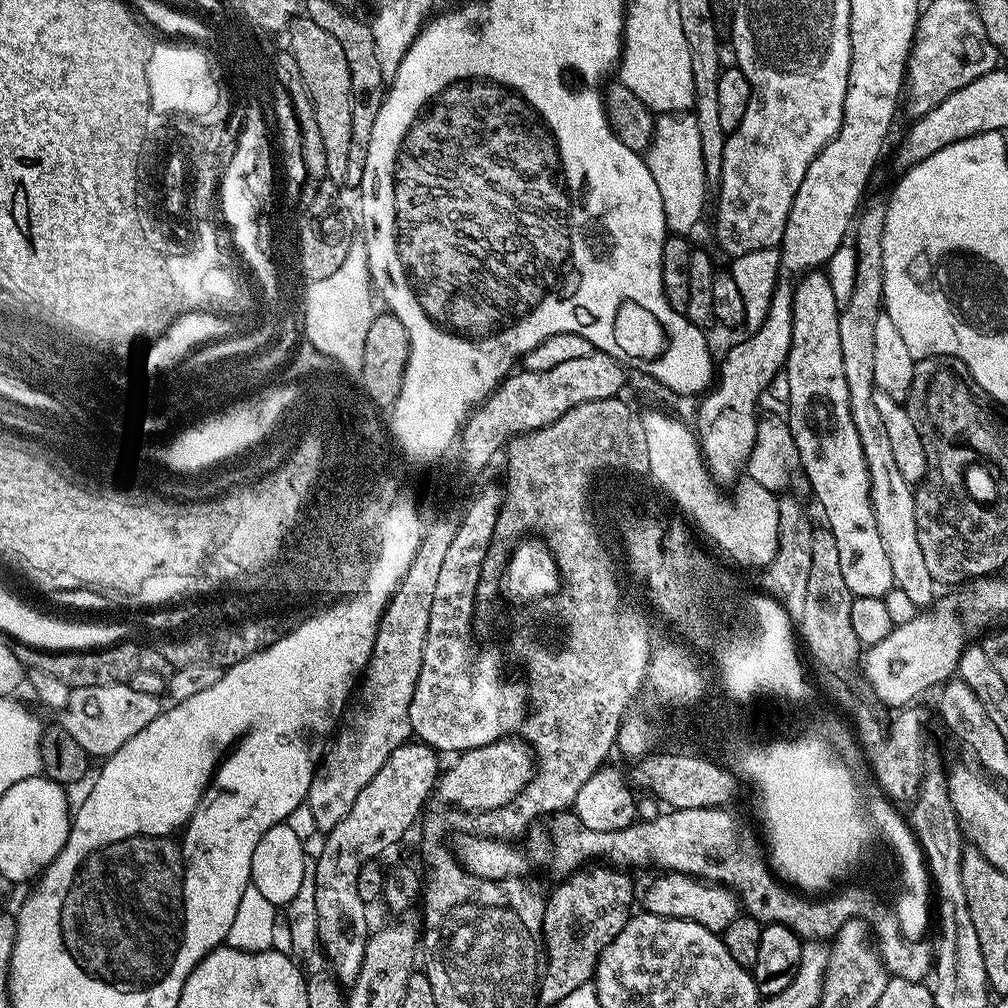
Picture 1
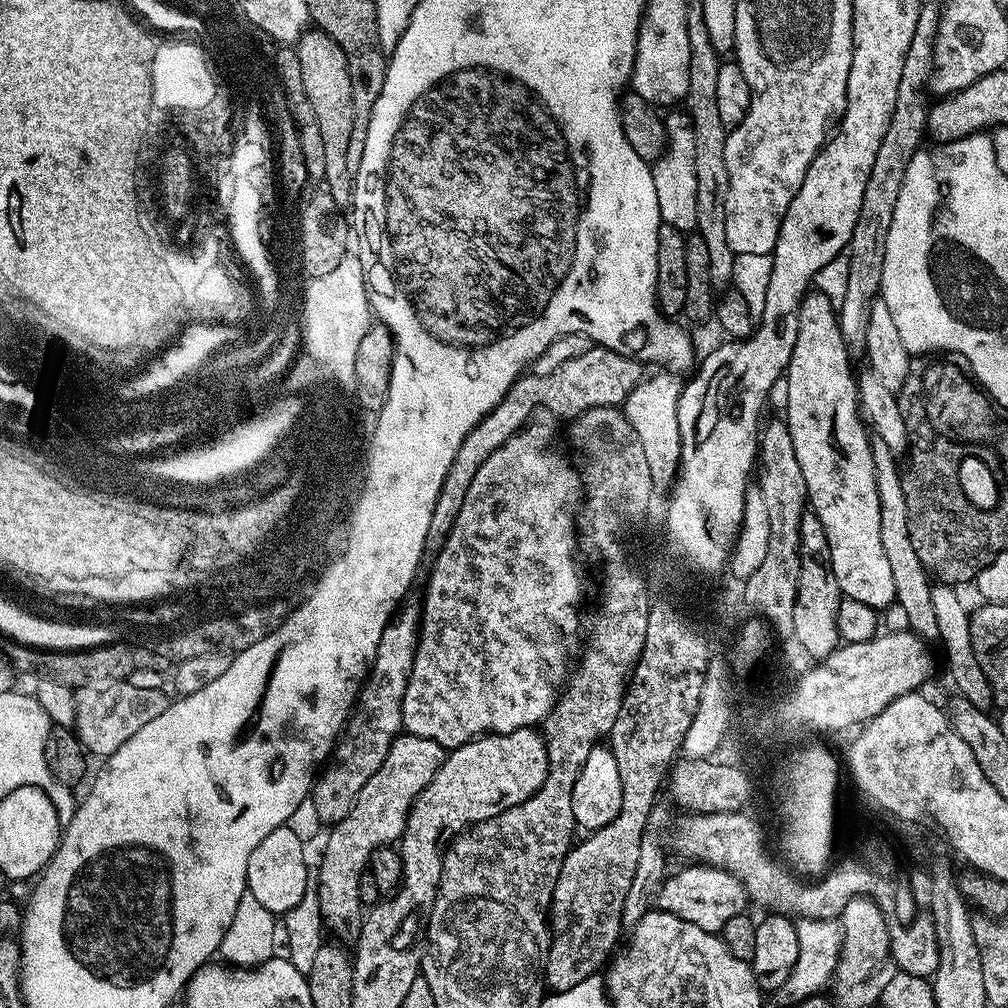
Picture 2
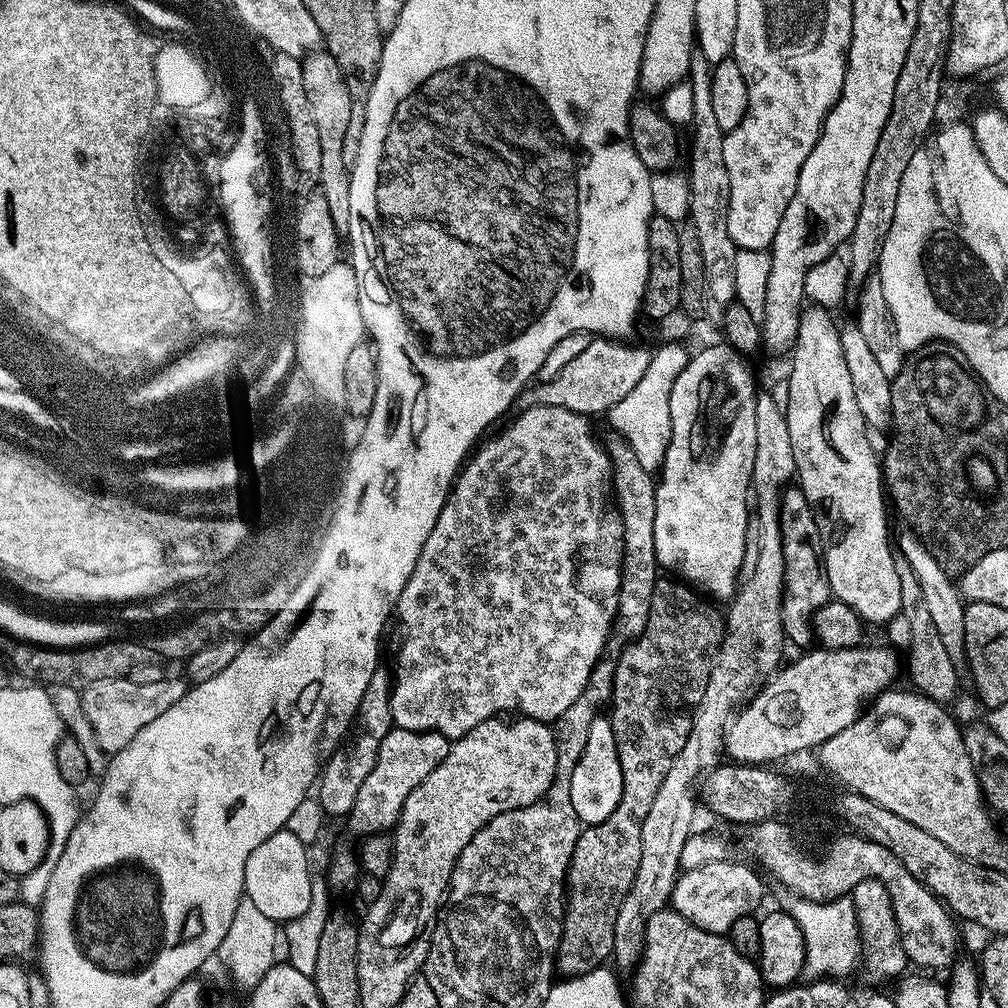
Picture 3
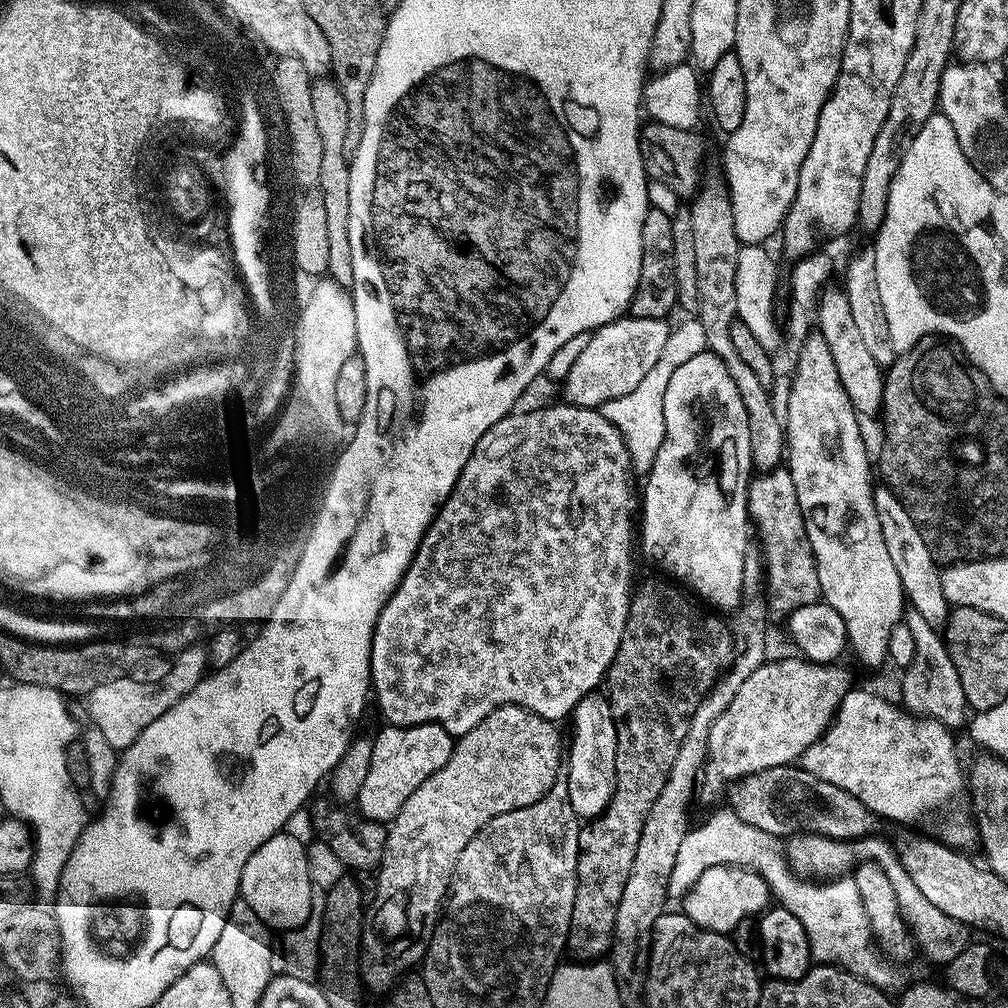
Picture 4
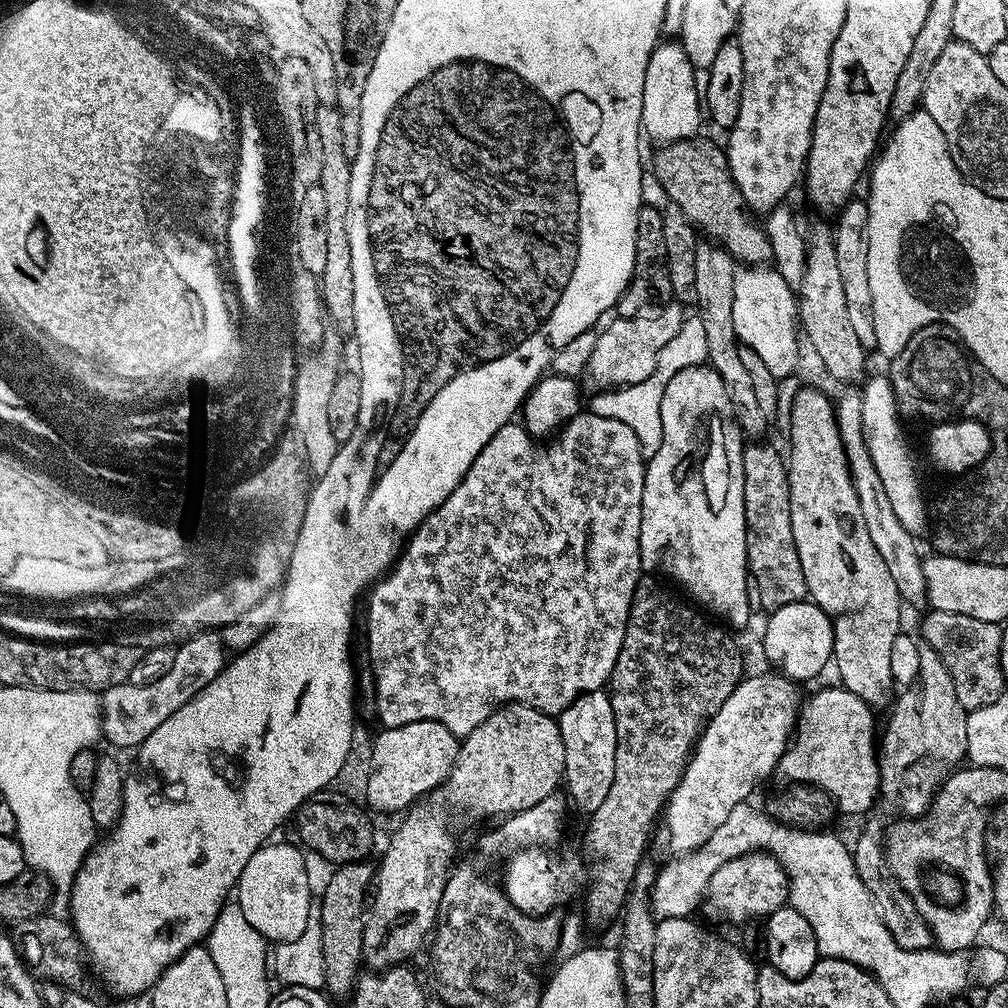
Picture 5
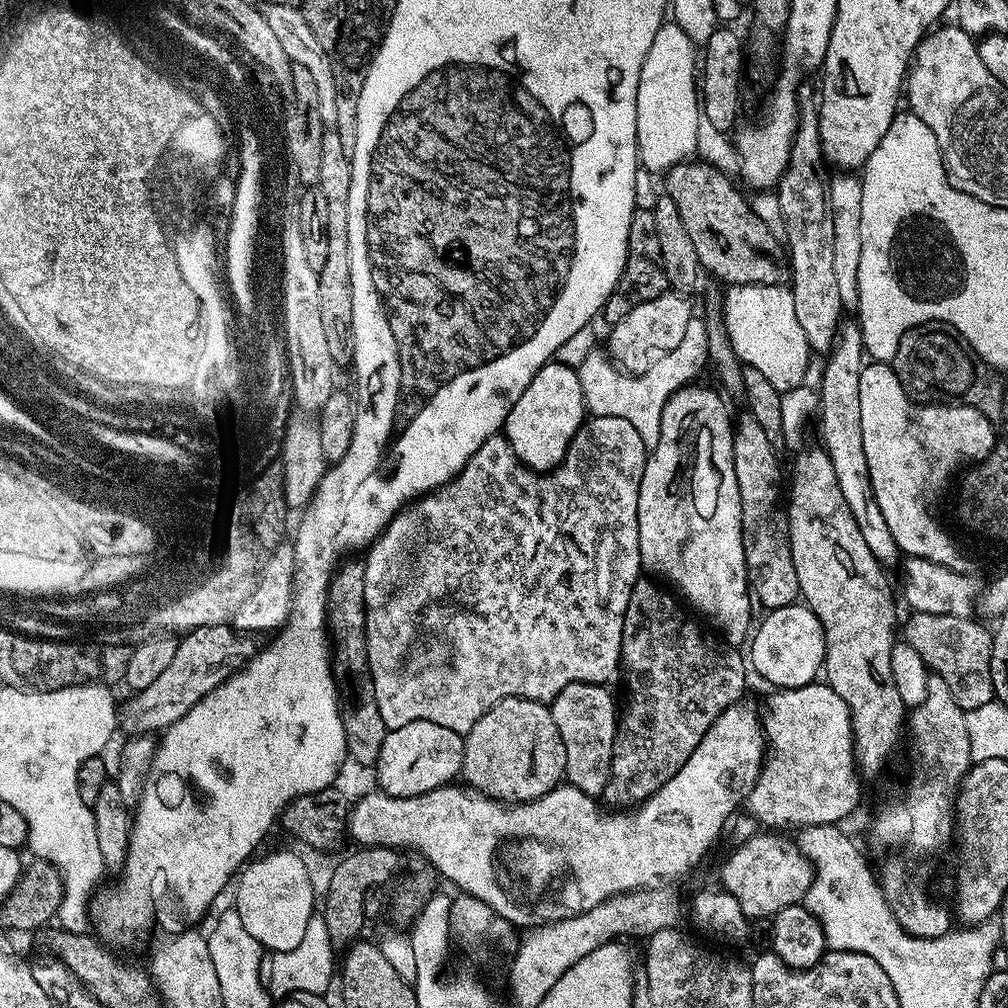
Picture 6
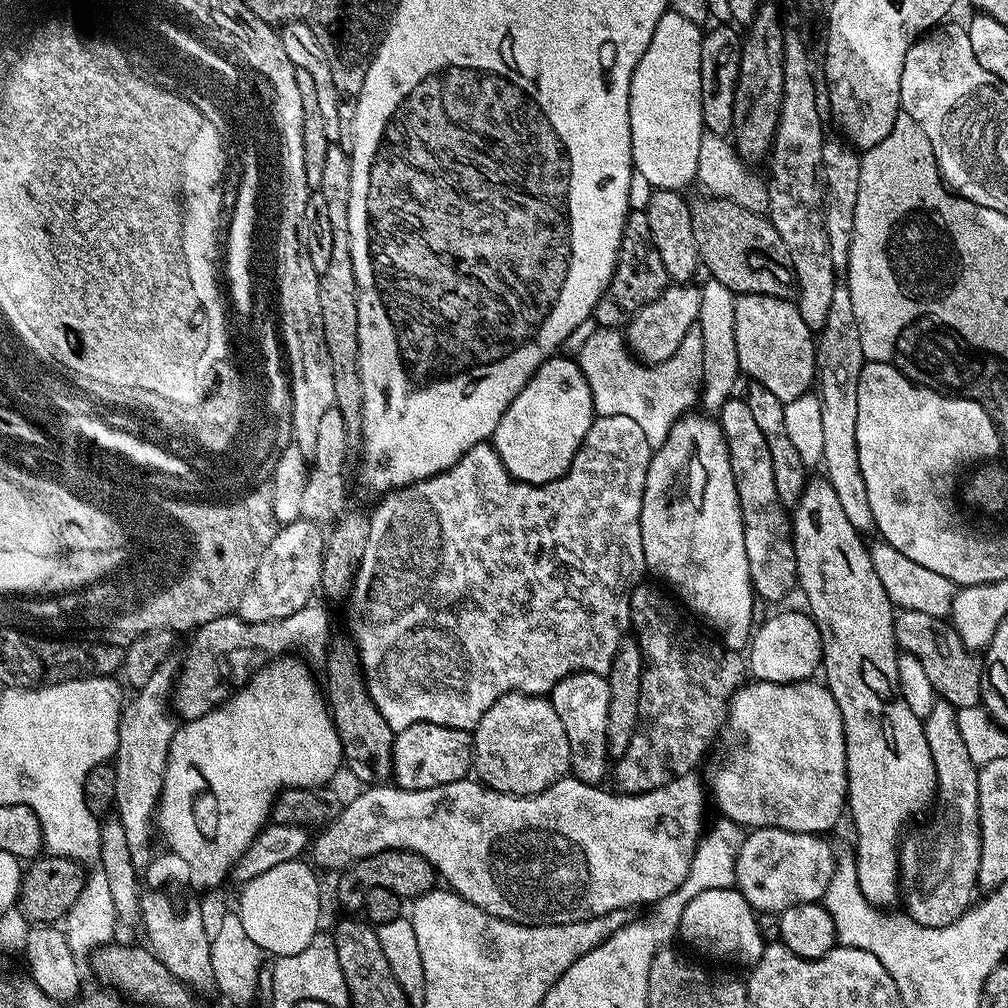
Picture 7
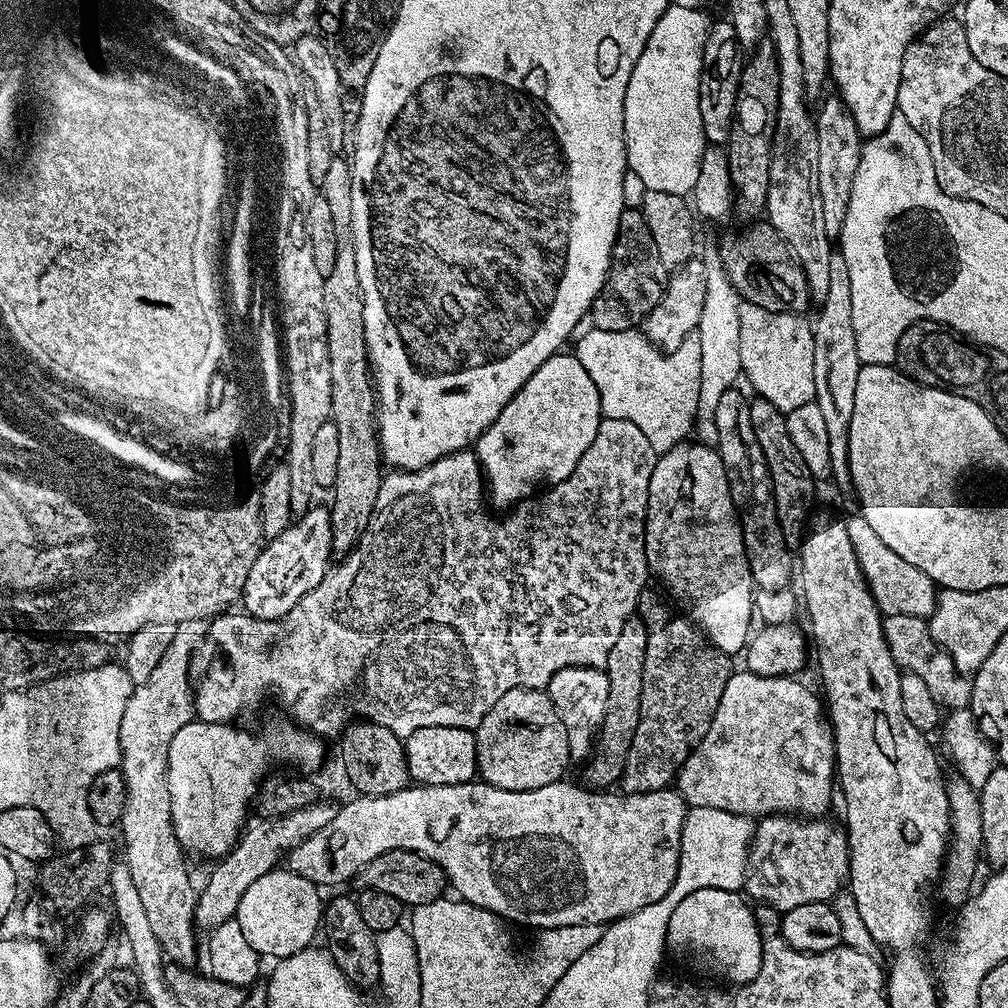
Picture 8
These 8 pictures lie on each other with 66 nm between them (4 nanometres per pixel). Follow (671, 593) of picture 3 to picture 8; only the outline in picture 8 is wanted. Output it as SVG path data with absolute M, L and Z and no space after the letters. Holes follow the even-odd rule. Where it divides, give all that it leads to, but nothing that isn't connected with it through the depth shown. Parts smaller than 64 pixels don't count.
M645 588L640 592L637 611L646 626L646 662L642 670L642 710L638 730L634 730L626 770L618 781L625 793L657 792L675 781L688 755L700 745L706 730L710 730L718 702L722 702L722 690L734 671L733 657L715 648L687 615L679 616L656 591Z

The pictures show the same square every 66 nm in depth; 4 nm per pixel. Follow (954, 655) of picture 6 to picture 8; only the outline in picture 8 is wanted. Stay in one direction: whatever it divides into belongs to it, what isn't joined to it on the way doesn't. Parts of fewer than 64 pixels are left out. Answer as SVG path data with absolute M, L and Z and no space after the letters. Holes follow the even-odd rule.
M890 614L883 617L883 622L886 646L890 650L894 662L905 673L908 672L922 678L936 704L940 706L945 703L943 696L945 676L946 679L952 680L952 692L954 695L960 696L959 703L964 706L971 705L971 679L956 669L950 654L946 654L936 639L932 637L932 631L928 629L928 622L925 617L911 616L910 614Z

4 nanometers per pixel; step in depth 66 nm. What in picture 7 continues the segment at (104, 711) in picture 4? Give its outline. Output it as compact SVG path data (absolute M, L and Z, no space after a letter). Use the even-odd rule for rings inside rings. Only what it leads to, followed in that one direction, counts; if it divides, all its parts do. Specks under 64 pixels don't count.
M310 602L302 610L281 620L270 622L246 622L239 615L216 617L201 624L191 633L192 645L182 656L178 679L174 685L174 712L181 721L197 720L210 714L223 704L233 692L251 681L258 669L271 660L279 660L285 654L295 653L295 648L308 648L312 656L321 655L316 645L328 632L328 616L317 602ZM220 660L228 668L220 668Z

